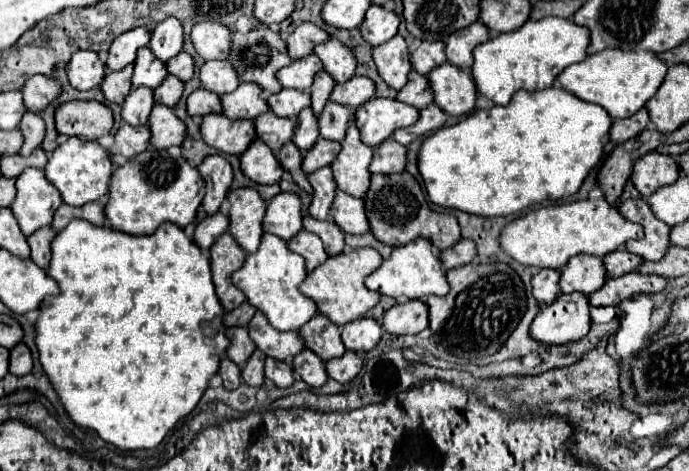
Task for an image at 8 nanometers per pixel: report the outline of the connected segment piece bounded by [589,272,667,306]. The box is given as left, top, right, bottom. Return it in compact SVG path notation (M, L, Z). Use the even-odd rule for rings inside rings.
M629 272L619 278L609 278L605 284L589 296L591 306L617 306L625 298L635 294L655 294L667 286L667 278L645 276L639 272Z

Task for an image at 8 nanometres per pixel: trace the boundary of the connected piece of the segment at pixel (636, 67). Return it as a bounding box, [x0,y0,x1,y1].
[557,50,667,118]

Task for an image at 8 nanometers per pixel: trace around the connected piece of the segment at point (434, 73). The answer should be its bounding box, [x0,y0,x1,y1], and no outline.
[427,62,477,116]

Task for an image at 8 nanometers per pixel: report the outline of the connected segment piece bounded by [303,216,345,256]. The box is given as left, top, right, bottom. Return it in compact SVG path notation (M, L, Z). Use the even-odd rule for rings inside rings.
M305 216L303 218L303 228L307 232L313 232L321 238L323 246L325 246L325 252L329 256L335 256L335 254L341 254L343 248L345 248L345 240L343 240L343 234L341 230L337 230L337 226L333 226L333 222L325 220L325 222L317 222L315 218L309 218Z

